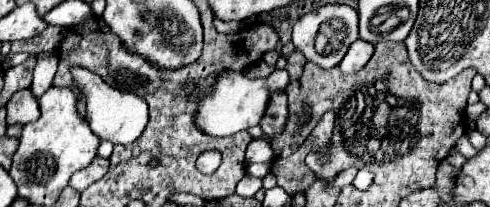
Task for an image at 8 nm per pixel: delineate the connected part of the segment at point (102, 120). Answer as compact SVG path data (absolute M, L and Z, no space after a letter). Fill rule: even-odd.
M74 67L72 75L78 81L78 87L86 97L86 105L88 105L86 121L94 135L98 135L100 139L106 139L110 143L118 143L118 145L134 143L142 135L142 131L148 123L148 107L138 95L128 93L128 91L118 91L118 89L106 85L98 75L94 75L92 71L82 69L82 67Z

